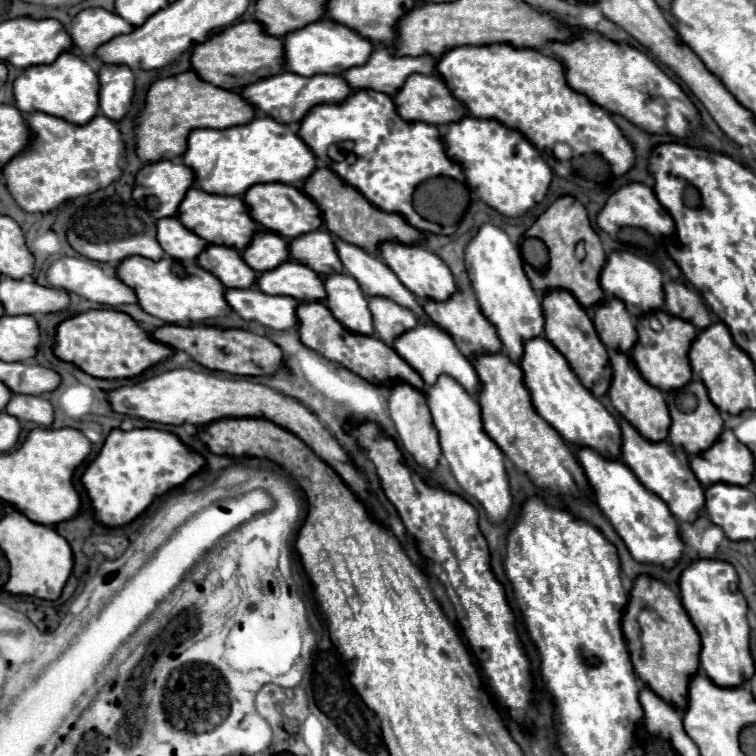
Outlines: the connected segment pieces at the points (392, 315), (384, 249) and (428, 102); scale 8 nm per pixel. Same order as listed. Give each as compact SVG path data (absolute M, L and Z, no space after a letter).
M370 297L368 303L370 303L372 317L374 317L374 329L378 331L380 339L386 345L394 343L402 333L406 333L418 325L416 315L410 309L394 303L392 299Z
M382 243L380 255L384 257L386 265L396 273L396 277L422 301L448 301L456 293L454 275L450 273L448 265L428 249L420 245L402 245L402 243Z
M414 73L406 79L404 87L394 95L396 107L400 117L404 121L424 121L430 125L448 125L454 121L460 121L462 117L468 115L468 109L452 95L452 91L446 87L446 83L440 77L434 75L420 75Z

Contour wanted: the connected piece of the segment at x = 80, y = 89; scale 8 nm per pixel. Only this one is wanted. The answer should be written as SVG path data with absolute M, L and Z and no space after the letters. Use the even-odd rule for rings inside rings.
M62 53L50 65L34 65L28 67L16 81L14 81L14 97L16 107L22 113L42 111L54 117L60 117L74 125L86 125L98 113L98 73L74 53Z

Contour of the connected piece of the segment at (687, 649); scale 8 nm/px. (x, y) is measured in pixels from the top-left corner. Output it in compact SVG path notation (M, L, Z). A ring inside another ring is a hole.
M640 575L634 581L622 629L628 641L634 671L644 681L644 685L648 685L648 689L652 689L668 705L686 709L688 685L700 667L700 635L696 633L696 627L692 625L674 591L662 581Z

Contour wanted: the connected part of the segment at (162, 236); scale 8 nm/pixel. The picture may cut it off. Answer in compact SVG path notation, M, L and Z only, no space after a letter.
M166 217L158 221L158 241L166 255L176 261L196 259L208 245L202 237L186 229L178 217Z

